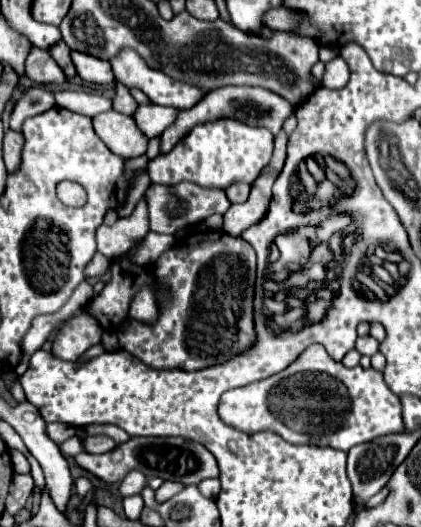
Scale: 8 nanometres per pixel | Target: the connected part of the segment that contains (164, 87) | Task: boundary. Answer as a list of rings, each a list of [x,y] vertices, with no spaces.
[[[120,50],[110,58],[114,76],[128,88],[140,88],[153,104],[166,107],[195,105],[206,93],[196,86],[181,83],[160,70],[152,70],[136,50]]]

